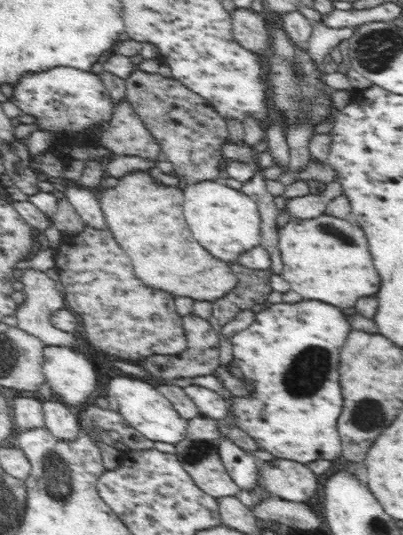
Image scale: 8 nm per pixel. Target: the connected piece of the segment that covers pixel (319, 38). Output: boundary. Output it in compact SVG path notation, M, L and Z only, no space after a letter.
M313 23L312 33L306 44L306 51L317 69L325 74L329 52L345 39L352 36L358 26L347 28L331 28L321 23Z

